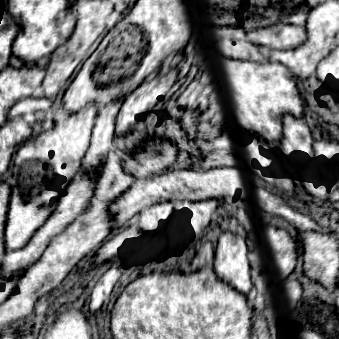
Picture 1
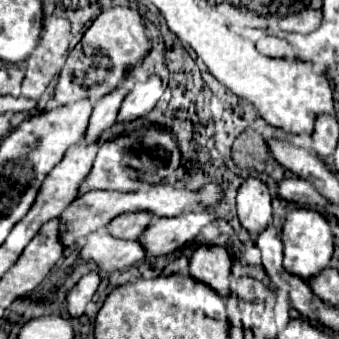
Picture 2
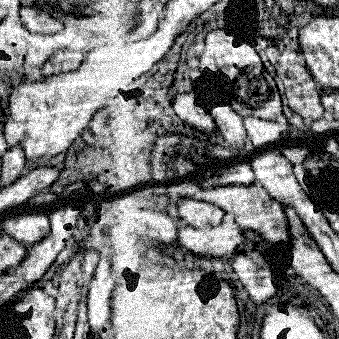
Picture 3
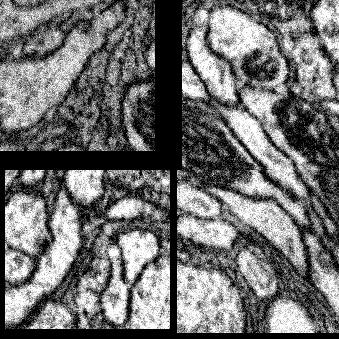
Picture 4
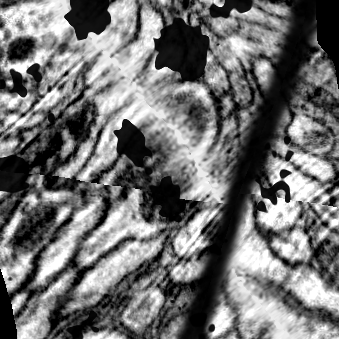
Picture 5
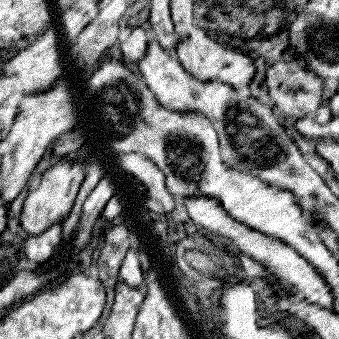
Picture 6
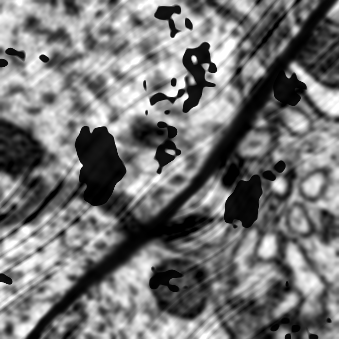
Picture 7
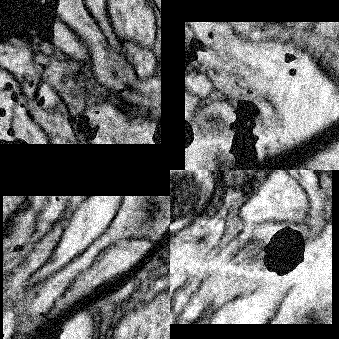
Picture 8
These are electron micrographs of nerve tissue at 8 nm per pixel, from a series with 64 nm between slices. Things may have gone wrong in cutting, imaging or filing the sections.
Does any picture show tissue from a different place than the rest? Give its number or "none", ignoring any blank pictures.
7

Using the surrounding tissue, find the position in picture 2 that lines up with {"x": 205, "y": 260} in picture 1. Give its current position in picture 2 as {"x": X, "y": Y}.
{"x": 182, "y": 266}

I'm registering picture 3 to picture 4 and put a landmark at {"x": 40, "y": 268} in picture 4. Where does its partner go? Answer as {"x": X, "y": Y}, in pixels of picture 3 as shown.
{"x": 33, "y": 253}

